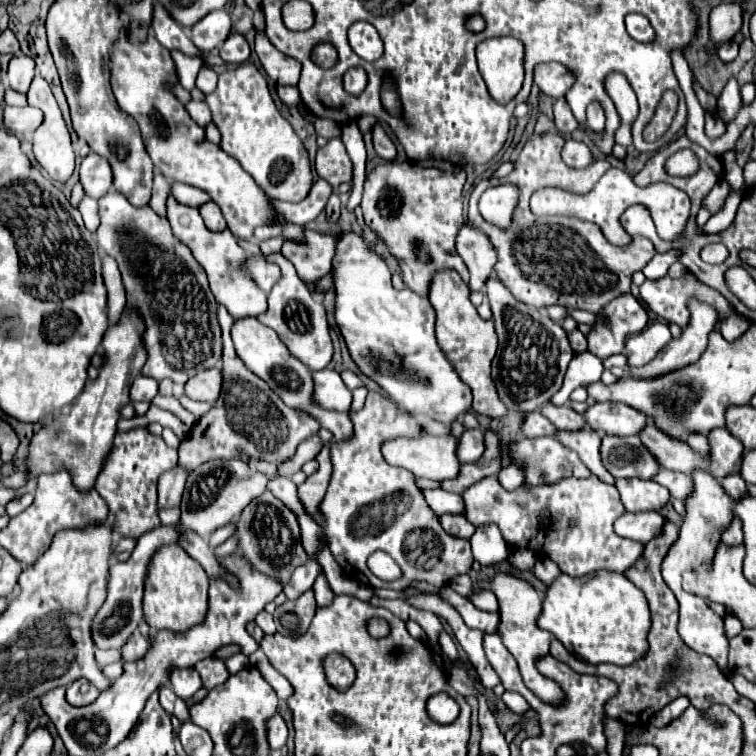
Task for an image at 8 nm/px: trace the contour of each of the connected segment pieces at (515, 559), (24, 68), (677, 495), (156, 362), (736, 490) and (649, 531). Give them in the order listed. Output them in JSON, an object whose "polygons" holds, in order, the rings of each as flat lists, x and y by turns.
{"polygons":[[[516,549,516,551,510,553,508,559,510,559,510,563,512,563,516,569,524,571,524,569,532,569,532,567,534,567,536,553,530,551,530,549]],[[14,55,8,65,8,85,18,91,26,93,34,77,34,61,26,55]],[[662,469,652,481,664,485,670,491,672,499,686,499,688,493,692,491,690,475,682,475,678,471,666,471,666,469]],[[148,351,148,361,146,361,146,367,142,369,142,375,154,377,158,381,162,381,164,377,170,377,174,381,174,367,166,367,166,363,162,363,162,355,158,355,158,351]],[[739,474,724,477,721,480,721,485,724,487,725,491,735,499,735,501,738,501,747,495,746,483]],[[656,511,624,513,620,519,616,519,614,531,616,535,622,535,624,539,646,543,660,533,662,523,664,523,664,517]]]}

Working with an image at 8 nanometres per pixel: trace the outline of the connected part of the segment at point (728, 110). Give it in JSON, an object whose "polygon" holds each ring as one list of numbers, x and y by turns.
{"polygon":[[732,78,725,85,717,100,717,114,727,125,736,117,741,105,737,80]]}

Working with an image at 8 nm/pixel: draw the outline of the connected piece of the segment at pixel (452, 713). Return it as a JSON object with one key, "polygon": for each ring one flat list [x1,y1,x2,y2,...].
{"polygon":[[446,693,434,695,434,699,428,701,426,709,428,709,428,715,434,721,438,721,438,723,452,723,458,717,458,713,460,713,458,703,450,695,446,695]]}

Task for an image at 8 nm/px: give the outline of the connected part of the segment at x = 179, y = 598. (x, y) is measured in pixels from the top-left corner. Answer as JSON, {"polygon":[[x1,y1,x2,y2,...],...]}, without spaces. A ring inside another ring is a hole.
{"polygon":[[162,545,150,561,148,575,144,581,142,597,144,619,152,631,172,629,184,631,200,623,208,609,208,575,206,571,188,557,188,553,178,545]]}

